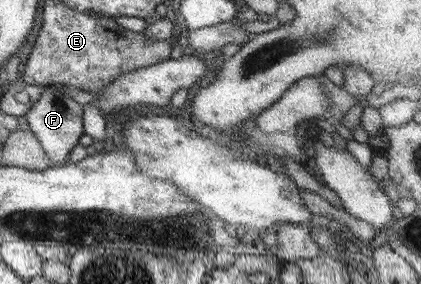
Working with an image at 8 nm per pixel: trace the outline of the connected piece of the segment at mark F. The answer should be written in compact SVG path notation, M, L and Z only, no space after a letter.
M60 87L48 89L38 97L38 101L25 113L30 133L40 143L46 157L52 165L64 164L68 158L68 152L78 143L78 137L83 134L82 123L83 106L65 97L60 92Z

